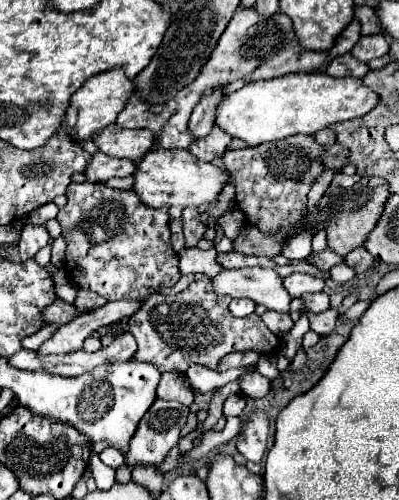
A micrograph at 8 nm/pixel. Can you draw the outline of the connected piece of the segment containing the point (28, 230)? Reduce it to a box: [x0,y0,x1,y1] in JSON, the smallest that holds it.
[19,224,49,260]

